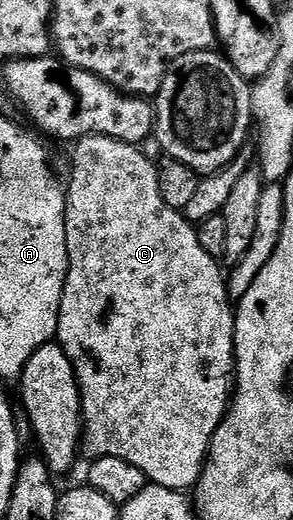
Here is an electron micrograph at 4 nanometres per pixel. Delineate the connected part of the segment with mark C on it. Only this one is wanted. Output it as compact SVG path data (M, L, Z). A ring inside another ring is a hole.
M90 135L84 139L78 140L74 144L75 152L71 155L71 184L66 184L67 192L67 216L65 217L65 233L67 234L67 248L69 249L69 273L65 281L65 289L61 297L61 309L59 310L59 334L57 342L63 348L68 357L71 358L75 365L75 379L79 382L79 396L83 402L83 433L81 436L81 451L88 460L100 459L101 457L121 457L121 461L129 461L129 465L137 465L137 469L141 469L141 473L145 473L145 477L151 482L161 485L165 489L173 489L174 491L190 492L198 483L203 465L207 462L207 450L211 444L213 433L217 433L217 425L221 425L221 421L227 416L227 408L231 402L233 394L233 376L235 373L235 313L233 310L233 300L227 294L227 280L225 271L222 271L220 260L209 257L209 253L205 253L205 249L201 249L201 241L199 240L199 232L187 219L182 211L175 211L169 205L165 205L165 201L161 197L161 185L159 184L159 169L154 162L150 163L145 156L142 155L140 148L134 143L126 143L125 141L117 141L113 137L105 137L104 135Z

